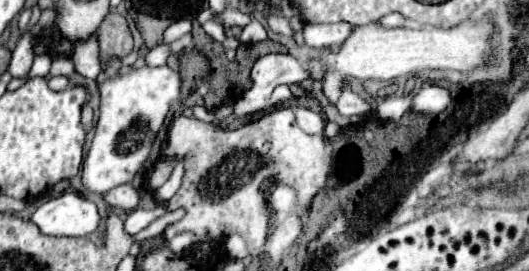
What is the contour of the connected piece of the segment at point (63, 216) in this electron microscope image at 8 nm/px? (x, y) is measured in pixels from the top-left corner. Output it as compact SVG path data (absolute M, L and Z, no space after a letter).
M67 189L59 197L49 199L29 217L33 225L45 235L87 237L97 229L99 213L93 201Z

